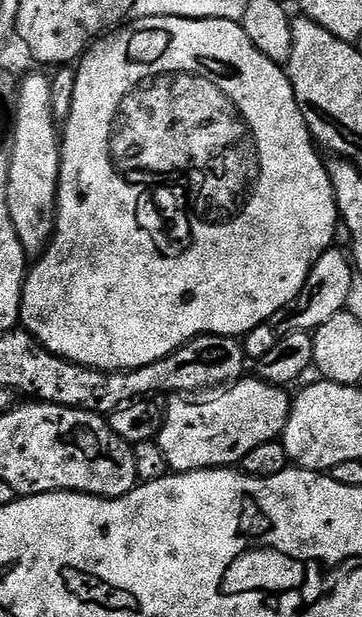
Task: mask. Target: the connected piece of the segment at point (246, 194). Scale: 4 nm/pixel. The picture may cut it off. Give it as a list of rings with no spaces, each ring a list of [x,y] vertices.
[[[146,17],[132,19],[123,25],[107,32],[96,40],[84,52],[76,67],[76,84],[74,85],[74,101],[68,114],[68,122],[62,127],[62,146],[60,148],[60,188],[56,194],[56,227],[52,230],[52,240],[44,248],[43,255],[35,260],[36,263],[27,268],[24,276],[24,292],[20,302],[20,323],[23,330],[28,331],[50,353],[62,357],[71,363],[77,363],[90,369],[99,371],[133,371],[146,365],[154,365],[154,361],[162,361],[179,347],[184,347],[199,335],[230,335],[243,337],[250,333],[250,329],[258,329],[258,325],[269,322],[306,285],[306,277],[314,269],[318,257],[326,253],[336,243],[336,227],[341,222],[340,211],[336,207],[336,198],[332,182],[328,176],[325,160],[320,160],[321,152],[308,131],[306,121],[302,117],[302,109],[294,97],[294,89],[288,80],[287,70],[281,64],[270,61],[258,49],[254,49],[254,41],[246,37],[246,33],[234,21],[218,21],[217,19],[183,19],[182,17]]]

